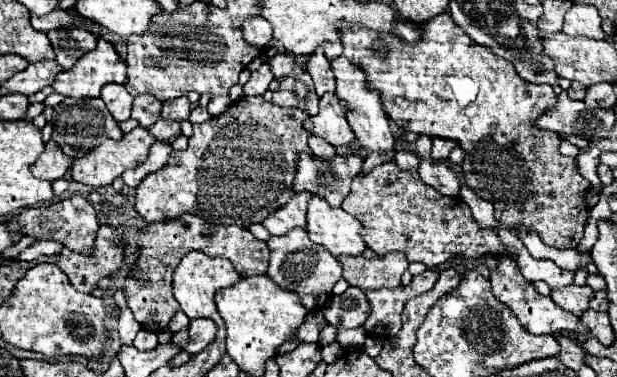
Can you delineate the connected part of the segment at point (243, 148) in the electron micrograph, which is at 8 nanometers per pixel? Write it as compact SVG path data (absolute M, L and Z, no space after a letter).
M242 97L234 105L228 107L220 117L212 117L204 123L192 125L192 137L186 151L174 151L168 165L150 173L142 185L136 189L136 211L148 221L166 221L174 217L182 217L184 213L198 215L214 225L240 225L250 227L254 223L262 223L270 213L286 205L290 197L294 197L292 179L296 173L296 163L300 153L310 153L308 139L310 133L302 127L306 111L298 107L278 107L270 101L258 97Z

